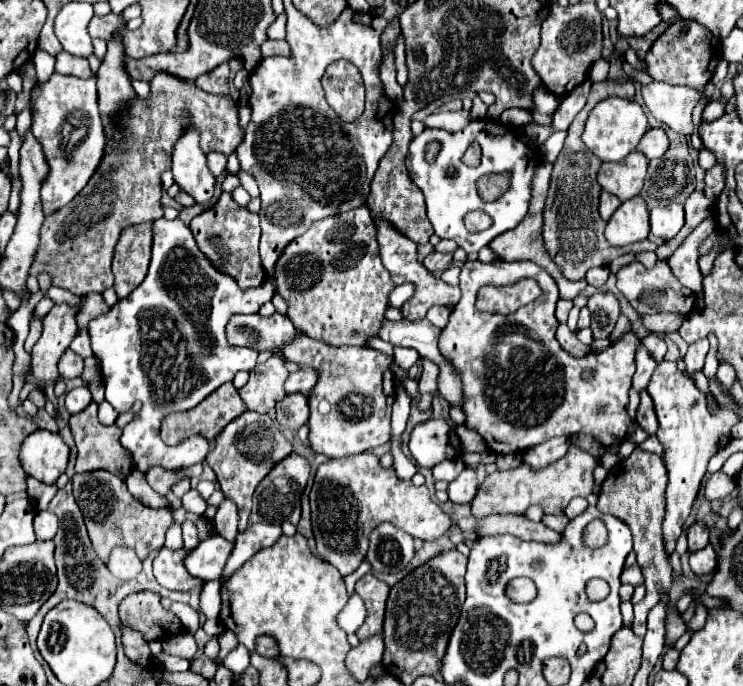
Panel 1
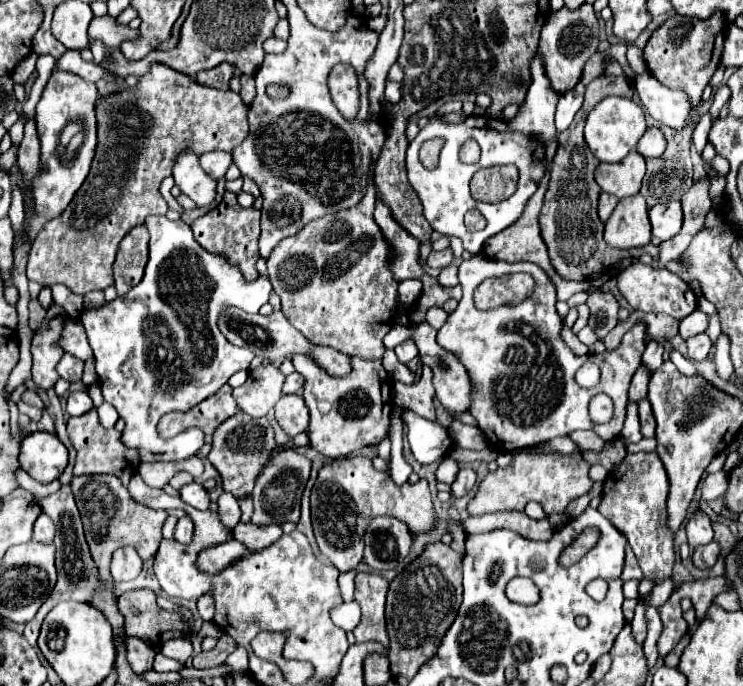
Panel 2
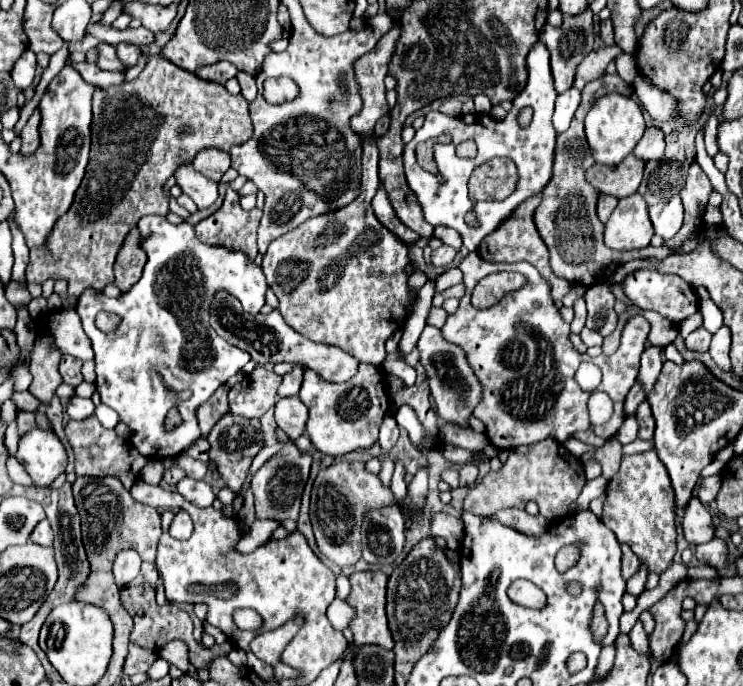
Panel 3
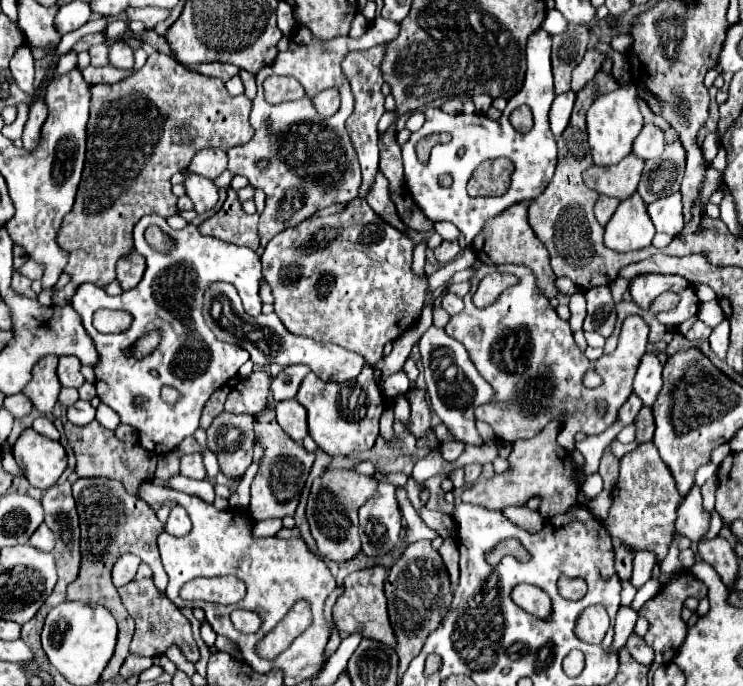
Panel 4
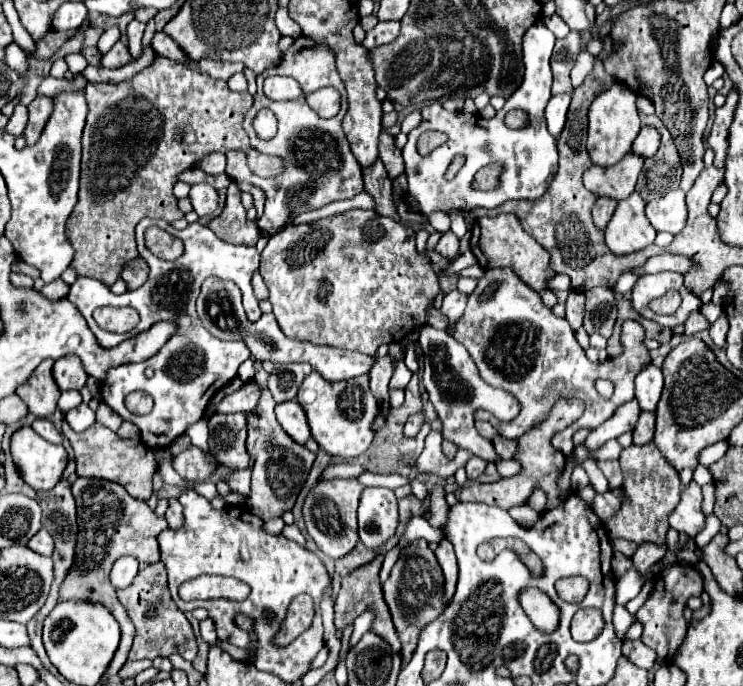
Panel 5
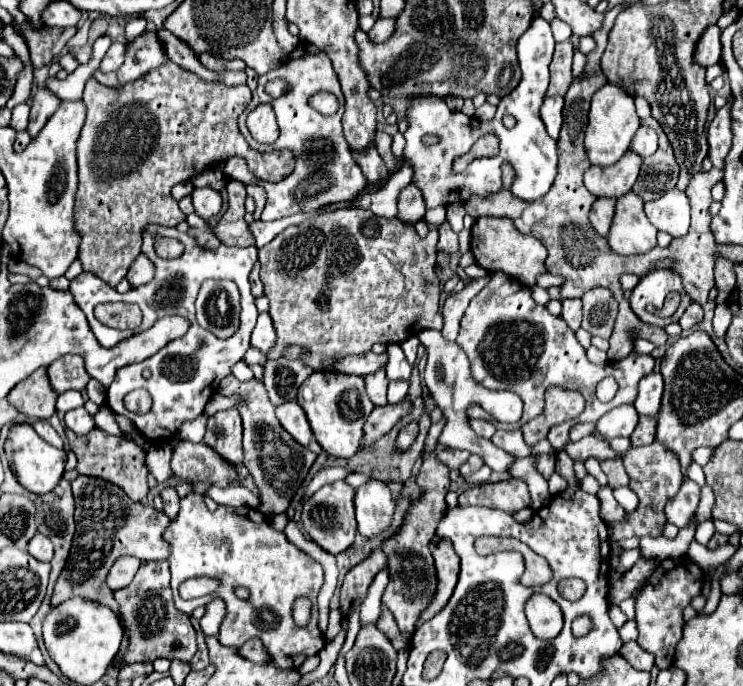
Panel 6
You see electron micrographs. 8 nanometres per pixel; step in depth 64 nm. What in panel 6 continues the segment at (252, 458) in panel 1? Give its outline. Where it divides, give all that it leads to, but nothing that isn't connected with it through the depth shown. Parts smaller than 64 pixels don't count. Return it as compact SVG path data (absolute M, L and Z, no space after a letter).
M226 410L210 416L204 444L216 450L232 466L242 466L242 418L238 410Z

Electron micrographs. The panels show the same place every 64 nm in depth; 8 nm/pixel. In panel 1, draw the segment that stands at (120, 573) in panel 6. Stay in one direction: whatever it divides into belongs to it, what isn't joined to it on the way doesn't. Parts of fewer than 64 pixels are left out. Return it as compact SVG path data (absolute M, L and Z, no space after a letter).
M118 546L112 550L110 558L108 558L108 570L122 580L134 578L140 570L142 570L142 562L136 556L136 552L132 548L126 546Z

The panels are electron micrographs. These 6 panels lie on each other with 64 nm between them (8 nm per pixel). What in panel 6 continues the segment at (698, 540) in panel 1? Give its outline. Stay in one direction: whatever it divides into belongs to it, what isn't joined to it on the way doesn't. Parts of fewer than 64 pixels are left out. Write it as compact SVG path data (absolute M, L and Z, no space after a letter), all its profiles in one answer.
M686 480L680 492L666 504L666 518L670 524L684 528L690 526L696 518L696 508L700 502L700 486L692 480Z

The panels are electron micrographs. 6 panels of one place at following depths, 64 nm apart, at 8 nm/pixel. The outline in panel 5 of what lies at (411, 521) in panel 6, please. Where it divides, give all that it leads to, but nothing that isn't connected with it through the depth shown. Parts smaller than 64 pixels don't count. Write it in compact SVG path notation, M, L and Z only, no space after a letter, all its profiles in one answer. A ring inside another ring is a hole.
M438 486L430 492L430 524L432 526L442 526L446 522L446 514L448 514L450 506L444 500L444 490ZM416 540L412 542L402 554L408 554L406 562L396 562L388 580L384 582L384 598L386 604L390 608L396 632L400 636L402 642L402 666L406 666L406 662L410 662L416 646L418 646L418 634L422 632L422 628L430 622L434 622L434 618L438 618L442 614L442 610L446 608L446 602L442 602L442 586L444 586L444 578L442 578L442 568L438 566L438 560L434 556L434 552L428 548L426 540Z

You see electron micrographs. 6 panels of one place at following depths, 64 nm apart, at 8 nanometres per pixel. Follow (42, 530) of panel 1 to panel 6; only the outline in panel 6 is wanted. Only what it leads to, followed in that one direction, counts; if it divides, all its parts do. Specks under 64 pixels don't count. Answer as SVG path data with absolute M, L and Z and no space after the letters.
M36 534L30 542L28 542L28 552L34 558L40 558L42 562L50 562L52 554L54 554L54 546L52 542L44 536L44 534Z

